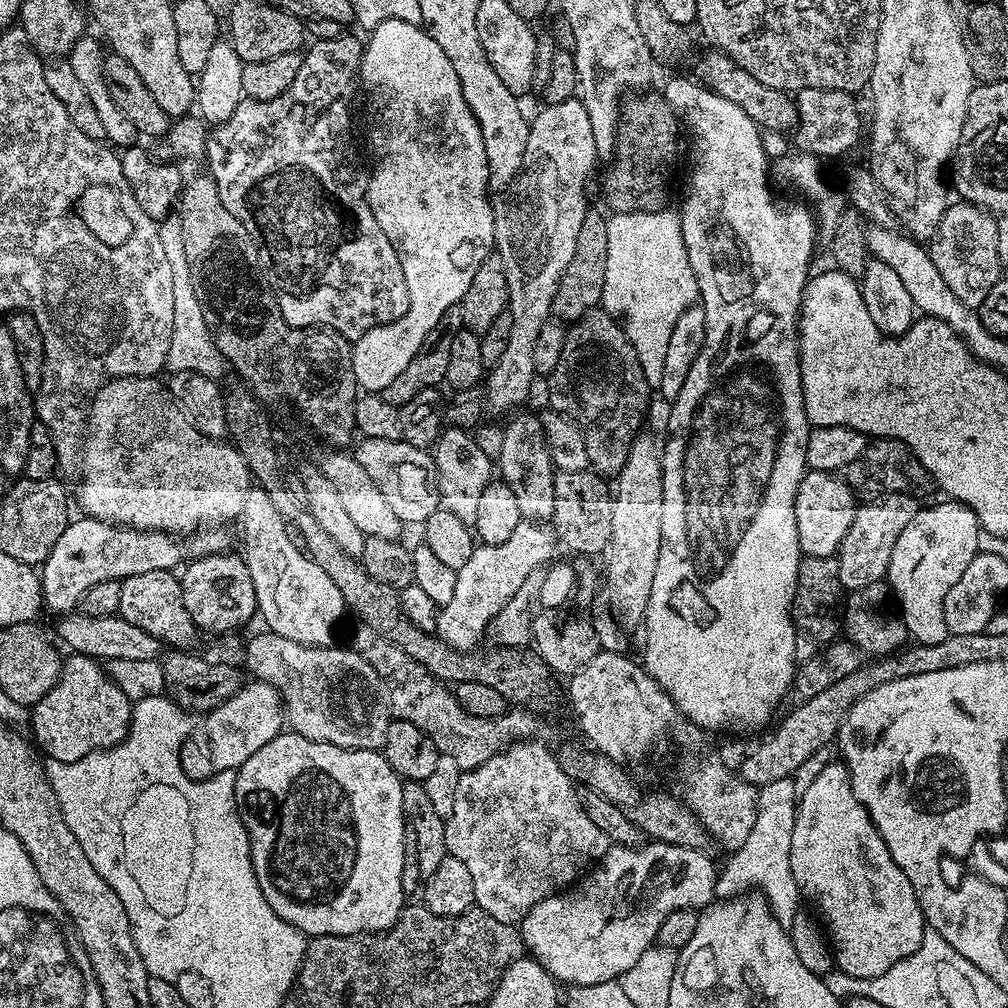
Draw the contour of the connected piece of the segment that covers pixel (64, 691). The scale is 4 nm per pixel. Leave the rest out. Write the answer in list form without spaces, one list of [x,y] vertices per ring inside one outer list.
[[[72,654],[61,663],[60,677],[54,682],[54,690],[46,694],[37,704],[30,708],[30,725],[32,724],[31,739],[40,743],[39,751],[48,760],[58,762],[78,762],[78,758],[86,758],[86,754],[97,752],[103,748],[113,748],[126,738],[128,727],[132,721],[133,701],[112,679],[109,678],[105,665],[91,656]]]

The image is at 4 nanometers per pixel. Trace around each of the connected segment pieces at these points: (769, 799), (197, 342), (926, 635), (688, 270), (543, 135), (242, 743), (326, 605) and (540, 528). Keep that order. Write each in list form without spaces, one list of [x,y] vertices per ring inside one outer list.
[[[790,778],[771,779],[757,793],[753,829],[742,846],[735,849],[726,864],[719,869],[715,882],[715,897],[728,899],[728,884],[744,884],[744,891],[761,886],[761,895],[771,906],[780,925],[788,927],[800,911],[802,897],[790,865],[791,835],[796,821],[798,788]]]
[[[168,218],[159,225],[159,229],[162,242],[166,246],[168,261],[174,270],[174,334],[170,338],[167,371],[169,373],[199,371],[213,378],[219,377],[219,372],[226,368],[226,361],[216,348],[216,343],[212,340],[210,330],[202,318],[202,310],[198,306],[198,298],[194,294],[194,286],[188,277],[180,222],[175,218]]]
[[[951,498],[941,501],[941,504],[917,510],[906,530],[898,534],[886,577],[886,584],[892,587],[891,595],[894,600],[896,595],[900,603],[898,612],[908,627],[909,637],[926,646],[934,646],[934,642],[942,642],[950,634],[946,626],[944,599],[980,551],[978,538],[982,534],[974,510]]]
[[[663,210],[652,213],[618,213],[607,217],[606,278],[600,303],[620,323],[626,338],[638,354],[638,362],[649,386],[662,382],[662,362],[666,362],[666,350],[670,346],[670,334],[674,322],[682,318],[686,309],[697,303],[700,291],[694,270],[688,261],[686,246],[682,242],[680,217],[675,211]]]
[[[573,98],[557,104],[542,107],[536,117],[532,116],[529,130],[529,142],[526,146],[523,168],[507,187],[499,189],[492,200],[494,214],[495,255],[502,258],[502,266],[506,269],[506,286],[508,287],[508,307],[506,309],[514,318],[514,326],[510,329],[510,342],[502,358],[491,365],[486,376],[486,404],[496,412],[511,413],[528,396],[532,388],[532,378],[537,375],[534,358],[534,344],[538,332],[552,316],[551,303],[554,302],[555,291],[559,280],[574,257],[578,241],[579,227],[590,209],[590,203],[584,197],[584,187],[596,168],[598,157],[594,142],[594,126],[590,126],[590,114],[586,114],[586,106],[579,98]]]
[[[258,679],[245,683],[234,698],[222,702],[222,706],[207,713],[201,720],[204,721],[201,724],[199,721],[191,737],[180,747],[180,764],[193,780],[205,780],[220,772],[239,770],[250,754],[262,750],[266,742],[280,735],[286,724],[280,693],[274,686]]]
[[[264,486],[249,487],[246,502],[238,517],[240,532],[244,535],[242,555],[250,570],[250,578],[254,582],[256,610],[259,619],[264,619],[263,627],[267,631],[278,634],[282,638],[290,638],[290,642],[305,644],[311,648],[327,648],[333,643],[332,635],[336,632],[336,623],[346,615],[343,596],[337,586],[320,570],[302,548],[296,548],[294,542],[286,534],[286,521],[273,500],[273,493]]]
[[[522,522],[506,542],[498,546],[485,544],[473,547],[466,566],[456,569],[454,594],[450,602],[440,608],[435,634],[458,651],[473,651],[483,636],[485,639],[502,606],[518,594],[528,575],[543,569],[553,559],[552,551],[558,548],[557,540],[557,533],[547,523]]]

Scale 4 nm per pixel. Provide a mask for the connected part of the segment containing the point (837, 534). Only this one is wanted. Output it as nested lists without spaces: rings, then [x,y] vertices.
[[[805,471],[802,482],[798,482],[798,494],[794,498],[794,522],[798,526],[798,546],[805,556],[833,556],[840,550],[842,538],[846,538],[846,530],[854,522],[854,514],[858,507],[858,497],[839,475],[830,472]]]

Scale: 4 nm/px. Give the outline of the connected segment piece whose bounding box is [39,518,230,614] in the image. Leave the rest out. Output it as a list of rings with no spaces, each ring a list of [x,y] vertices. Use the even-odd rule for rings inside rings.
[[[73,519],[66,530],[62,530],[62,538],[54,542],[54,550],[50,550],[39,569],[44,608],[55,614],[77,611],[80,597],[90,590],[90,586],[98,586],[98,582],[121,581],[134,578],[134,574],[150,574],[150,570],[176,570],[199,556],[213,556],[230,548],[228,532],[224,529],[227,527],[224,526],[205,526],[183,536],[158,532],[155,528],[133,528],[107,524],[105,520],[79,519]]]

